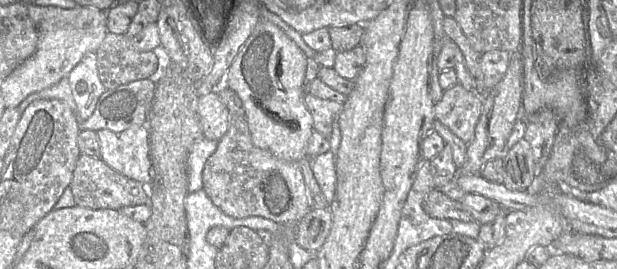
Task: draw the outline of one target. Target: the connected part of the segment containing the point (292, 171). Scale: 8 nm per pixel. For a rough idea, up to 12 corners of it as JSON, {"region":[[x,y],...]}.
{"region":[[243,103],[229,128],[203,189],[233,218],[296,225],[311,209],[296,162],[256,147]]}

